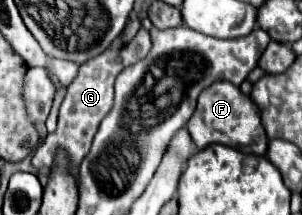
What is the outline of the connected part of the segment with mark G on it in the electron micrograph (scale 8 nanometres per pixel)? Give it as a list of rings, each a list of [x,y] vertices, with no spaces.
[[[140,28],[138,36],[134,36],[134,40],[128,42],[126,46],[122,46],[122,48],[108,48],[106,52],[102,52],[102,56],[90,58],[88,62],[84,62],[78,68],[78,76],[68,86],[68,94],[66,94],[66,98],[64,98],[64,102],[60,106],[60,116],[58,116],[58,128],[56,128],[56,132],[48,134],[42,140],[42,144],[34,150],[32,158],[30,158],[30,164],[34,168],[40,168],[40,166],[50,168],[56,148],[64,148],[70,154],[70,162],[72,162],[72,168],[74,168],[72,172],[78,174],[78,166],[80,166],[82,158],[90,150],[90,144],[92,144],[94,132],[98,130],[100,120],[112,108],[112,102],[114,102],[114,80],[116,80],[116,76],[126,66],[142,60],[150,52],[150,46],[152,46],[152,42],[150,42],[148,30]]]

